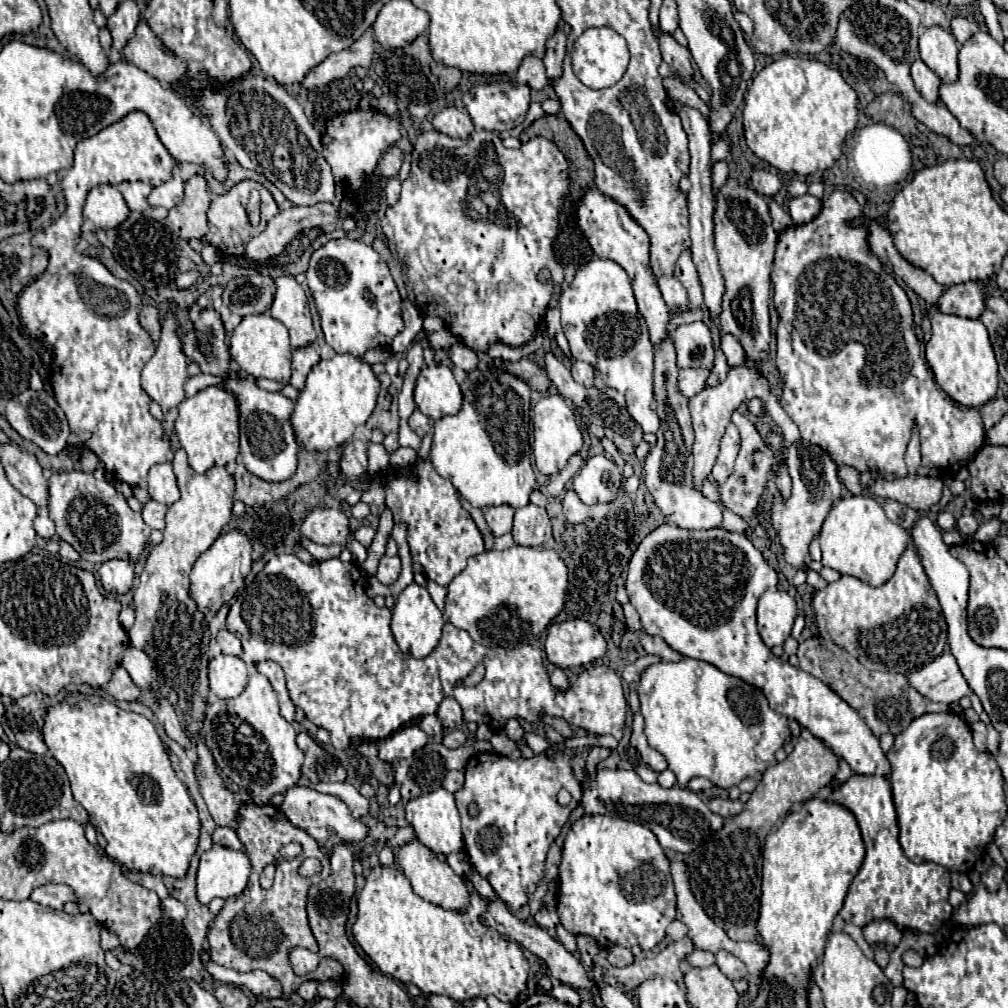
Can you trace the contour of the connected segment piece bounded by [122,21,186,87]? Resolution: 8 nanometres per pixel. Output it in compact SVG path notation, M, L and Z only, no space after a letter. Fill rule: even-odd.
M144 21L138 23L134 37L122 49L122 57L156 77L166 87L172 87L178 79L182 79L186 71L184 61L180 61L174 53L168 53Z

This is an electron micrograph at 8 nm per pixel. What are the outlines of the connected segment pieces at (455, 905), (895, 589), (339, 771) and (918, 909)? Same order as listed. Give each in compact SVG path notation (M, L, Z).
M414 841L414 843L400 847L398 863L400 863L404 875L410 879L414 893L418 893L422 899L426 899L442 909L448 909L448 911L466 911L468 909L470 891L468 891L466 881L462 877L458 877L444 861L438 861L436 855L422 843Z
M910 545L902 553L896 565L896 573L884 585L872 587L852 575L842 575L836 583L830 583L822 591L814 593L812 609L816 615L820 637L822 639L830 637L836 645L852 653L866 669L888 671L888 673L910 673L912 669L918 669L920 665L926 665L928 661L938 657L946 645L946 621L914 545Z
M300 731L296 737L298 747L304 751L304 763L302 763L302 775L306 775L310 781L344 781L346 769L336 763L316 741L306 733Z
M854 773L846 783L842 783L840 787L834 787L826 801L842 805L854 813L858 827L862 831L862 841L866 845L864 863L862 863L860 871L856 873L856 877L852 879L848 895L844 899L844 907L840 911L842 919L848 923L854 923L858 927L866 927L868 923L872 923L876 919L890 919L898 929L908 927L908 929L916 929L916 931L924 931L924 933L938 931L940 925L952 915L952 907L948 903L950 871L936 863L918 863L916 865L904 855L904 851L898 843L898 825L896 825L896 811L894 811L894 803L892 803L890 781L882 775L856 775Z

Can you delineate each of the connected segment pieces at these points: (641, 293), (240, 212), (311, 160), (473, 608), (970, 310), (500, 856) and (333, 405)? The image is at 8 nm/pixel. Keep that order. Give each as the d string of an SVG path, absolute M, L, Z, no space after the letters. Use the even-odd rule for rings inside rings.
M594 185L586 187L580 201L574 205L574 221L580 227L584 239L588 241L588 245L596 257L616 261L620 267L624 267L624 271L628 273L628 277L632 281L638 311L642 313L642 317L646 319L646 325L650 329L650 339L654 345L658 345L664 339L664 333L668 333L670 309L664 305L662 293L658 289L658 281L650 269L648 233L640 227L640 223L636 219L632 219L632 215L628 213L628 209L624 205L620 205L614 199L600 193Z
M244 179L236 185L232 185L232 189L228 189L222 195L214 195L210 209L208 209L208 227L210 231L202 237L204 243L214 245L216 249L220 249L226 255L244 255L246 251L246 243L258 235L264 227L262 225L250 225L248 221L248 213L246 213L246 205L248 205L248 197L250 197L250 189L256 185L256 181Z
M204 73L192 81L192 89L198 93L196 105L208 117L212 129L220 135L222 143L234 153L242 167L262 173L294 205L336 201L334 177L322 155L320 135L310 125L304 109L286 93L280 83L268 83L262 77L248 75L244 81L228 85L228 95L226 89L216 93L206 89L206 85L208 81Z
M514 545L504 551L484 551L468 559L466 569L448 585L444 615L486 647L514 649L532 643L562 611L568 569L554 549Z
M980 281L952 285L940 297L940 311L958 317L978 319L986 311L986 297L988 293Z
M558 751L554 761L544 755L512 761L498 753L478 753L470 757L464 773L466 773L466 783L454 795L456 795L456 805L462 817L462 835L464 835L468 859L476 867L476 871L490 881L498 897L512 911L518 911L524 903L528 903L530 895L534 893L536 885L540 883L544 875L544 861L546 861L550 843L558 837L562 825L570 817L570 811L580 803L582 789L578 781L572 777L572 757ZM560 789L566 789L572 795L572 803L568 807L560 807L556 801L556 793ZM470 803L478 805L476 815L468 813Z
M334 355L330 361L320 361L308 373L306 387L294 405L290 423L296 433L296 441L310 453L328 451L350 441L356 427L364 425L376 405L380 383L370 365L352 355Z

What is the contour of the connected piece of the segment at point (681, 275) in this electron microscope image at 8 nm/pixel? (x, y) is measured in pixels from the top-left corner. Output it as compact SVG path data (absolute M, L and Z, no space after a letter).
M684 251L674 267L674 277L688 289L690 297L690 309L696 309L702 305L702 285L696 271L696 265L692 261L692 251Z

